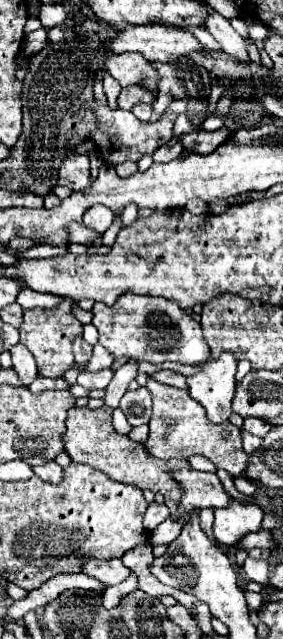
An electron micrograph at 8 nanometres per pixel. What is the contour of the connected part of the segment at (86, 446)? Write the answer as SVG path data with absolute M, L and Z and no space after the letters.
M73 406L67 414L67 430L63 434L63 442L65 442L65 452L71 456L73 462L103 470L105 474L109 474L109 478L113 478L117 482L129 482L129 484L139 486L141 490L151 490L155 494L163 494L167 500L173 500L175 504L181 502L183 488L173 478L173 474L177 470L189 466L187 458L171 458L171 460L155 458L149 454L149 450L143 444L133 442L129 436L117 434L111 424L111 408L109 406L101 406L97 410Z

